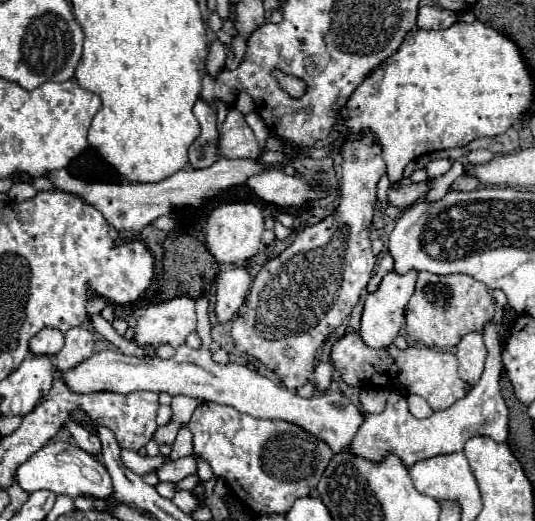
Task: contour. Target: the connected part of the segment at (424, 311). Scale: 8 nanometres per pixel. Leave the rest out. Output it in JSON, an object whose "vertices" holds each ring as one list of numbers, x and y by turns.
{"vertices":[[419,271,415,293,409,299,405,321,407,321,407,337,425,345,425,347,437,347,437,349,451,349,455,347,467,333,481,333,483,327,493,319,493,291,469,277,469,275,433,275,427,271]]}

